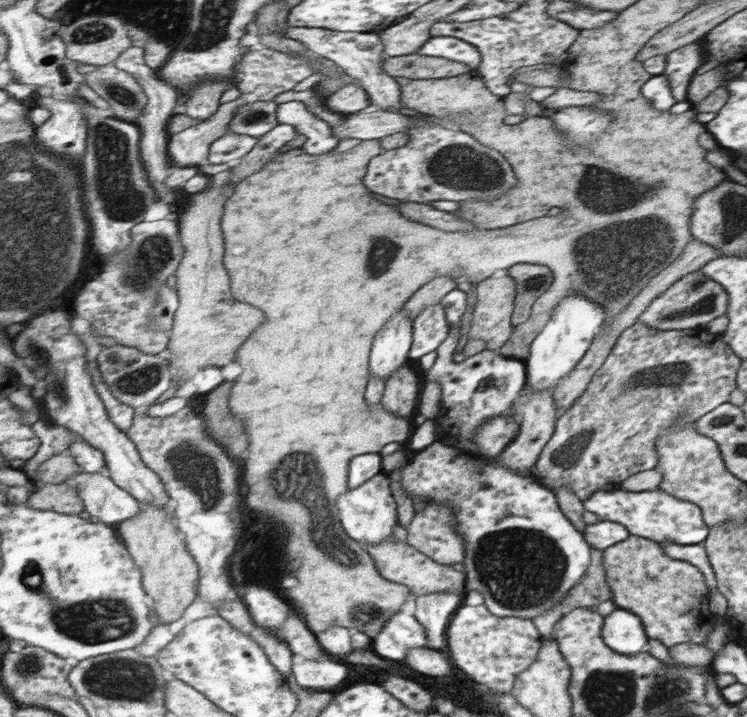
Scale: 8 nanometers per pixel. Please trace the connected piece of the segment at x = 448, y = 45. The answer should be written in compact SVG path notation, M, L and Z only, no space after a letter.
M432 36L418 49L417 53L422 56L436 56L462 62L472 69L479 66L482 56L478 48L451 36Z

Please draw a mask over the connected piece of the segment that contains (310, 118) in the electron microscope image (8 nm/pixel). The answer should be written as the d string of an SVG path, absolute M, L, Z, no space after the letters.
M282 102L278 105L276 114L280 124L292 125L299 135L306 137L302 148L308 155L329 153L340 141L336 136L332 136L330 124L308 110L303 102Z

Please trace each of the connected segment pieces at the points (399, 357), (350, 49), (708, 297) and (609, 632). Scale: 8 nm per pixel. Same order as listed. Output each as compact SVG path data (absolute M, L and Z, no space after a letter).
M402 310L378 332L378 340L374 340L374 360L370 360L370 374L374 378L386 381L409 360L412 323L409 313Z
M282 27L282 32L275 32L276 36L282 34L284 38L306 44L308 50L313 50L318 56L332 60L346 74L350 75L356 82L363 85L363 89L370 96L370 104L374 104L379 110L400 112L405 110L400 100L400 87L395 77L388 76L382 70L384 61L384 46L377 33L372 32L336 32L326 28L306 27Z
M698 270L684 275L679 281L672 283L665 292L654 298L637 322L648 324L654 330L690 330L690 328L707 325L719 316L727 316L727 310L729 310L728 292L722 284L718 284L718 281L710 279L705 272Z
M619 607L604 618L602 638L610 649L625 656L641 654L649 641L642 618Z

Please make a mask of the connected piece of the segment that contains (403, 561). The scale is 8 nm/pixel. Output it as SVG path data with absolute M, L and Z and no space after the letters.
M389 536L388 542L380 544L366 544L372 553L376 566L386 580L404 584L414 592L414 598L434 594L436 592L456 592L460 601L464 597L464 574L462 571L454 570L452 565L438 564L426 556L424 552L418 552L418 548L408 543L406 540L399 540L395 536Z

